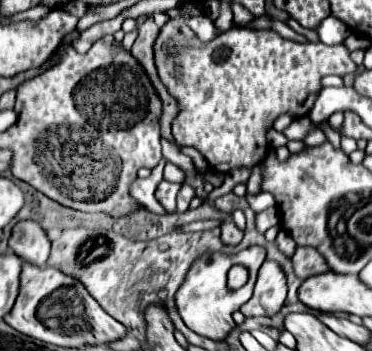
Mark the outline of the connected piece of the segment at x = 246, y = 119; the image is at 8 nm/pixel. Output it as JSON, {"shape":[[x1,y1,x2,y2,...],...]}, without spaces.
{"shape":[[184,16,168,18,154,40,154,64,162,84,168,88,178,104,178,114,172,120,172,136,180,146,196,148,212,170,227,174,233,168,256,166,268,152,266,132,274,120,290,112,292,116,306,116,320,92,320,78,328,74,344,76,354,74,356,64,346,46,302,46,278,36,272,30,230,28,212,42,200,42,198,36,186,26]]}

